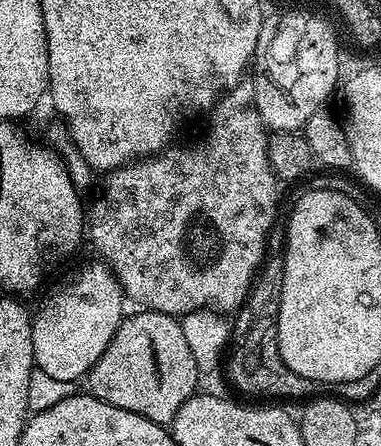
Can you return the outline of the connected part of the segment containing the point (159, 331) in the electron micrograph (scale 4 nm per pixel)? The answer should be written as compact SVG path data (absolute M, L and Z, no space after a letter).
M135 310L135 313L124 315L117 326L117 334L105 346L105 354L97 358L91 371L85 377L90 395L98 400L109 402L109 406L117 406L121 410L129 410L133 414L141 414L153 422L164 426L170 425L171 420L185 406L191 396L196 395L201 373L193 362L193 350L189 350L189 342L185 342L185 330L176 317L167 316L164 312L150 310Z

